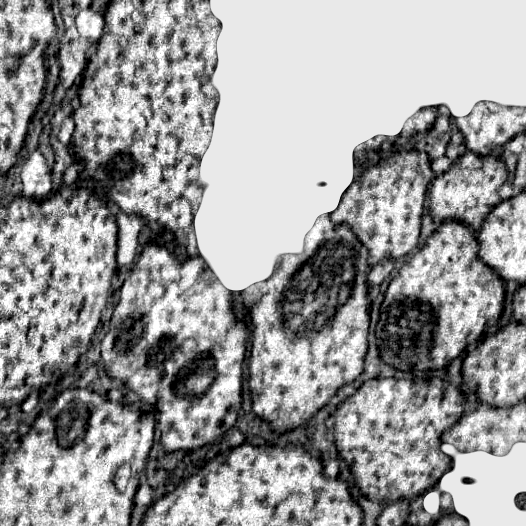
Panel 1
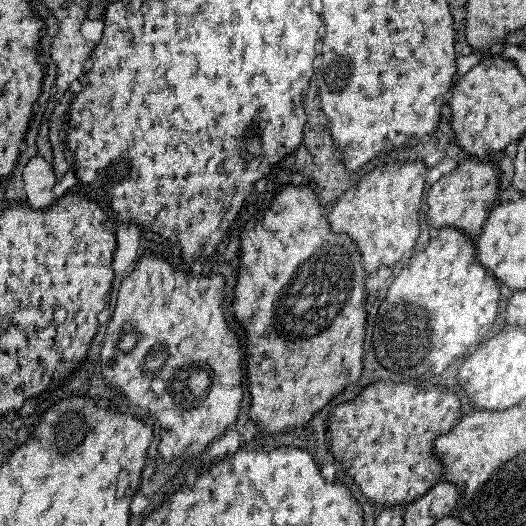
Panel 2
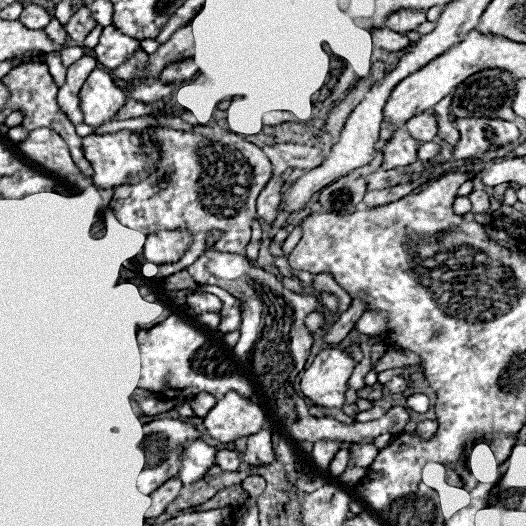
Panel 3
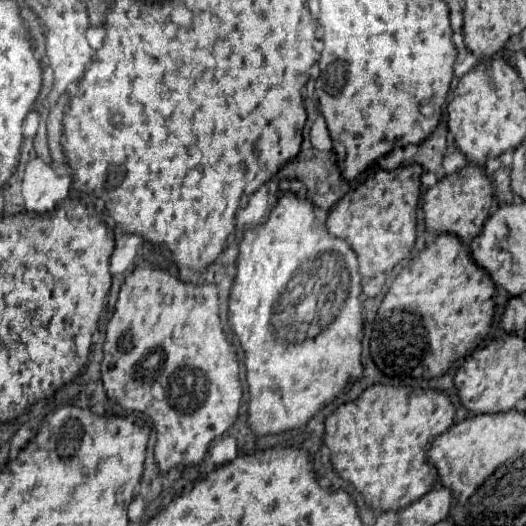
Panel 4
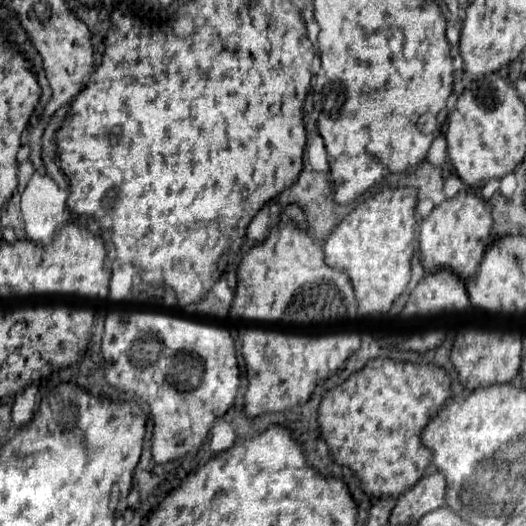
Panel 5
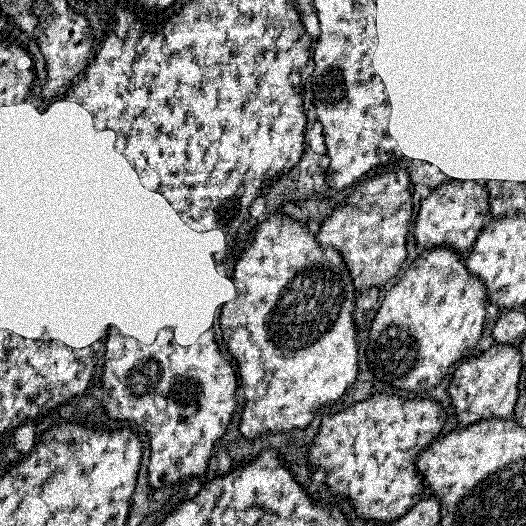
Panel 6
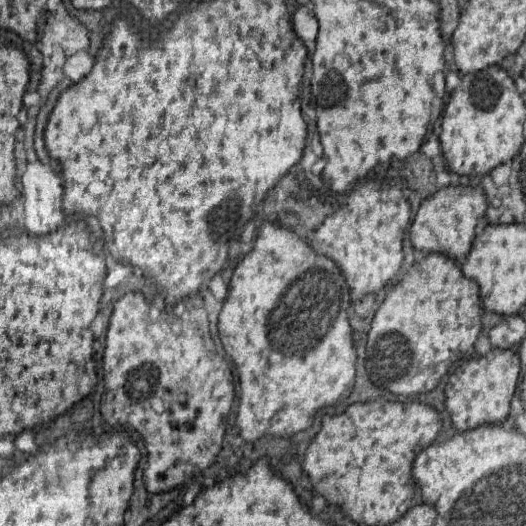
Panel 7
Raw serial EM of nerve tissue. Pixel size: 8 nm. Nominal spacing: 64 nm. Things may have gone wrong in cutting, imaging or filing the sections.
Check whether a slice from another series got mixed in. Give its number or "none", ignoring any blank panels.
3

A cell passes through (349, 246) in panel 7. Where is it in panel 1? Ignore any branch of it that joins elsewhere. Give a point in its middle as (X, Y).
(384, 206)

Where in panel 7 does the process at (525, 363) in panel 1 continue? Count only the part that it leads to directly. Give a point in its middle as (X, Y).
(480, 391)

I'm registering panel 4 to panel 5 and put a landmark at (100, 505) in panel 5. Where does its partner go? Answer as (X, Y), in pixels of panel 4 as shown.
(100, 524)

